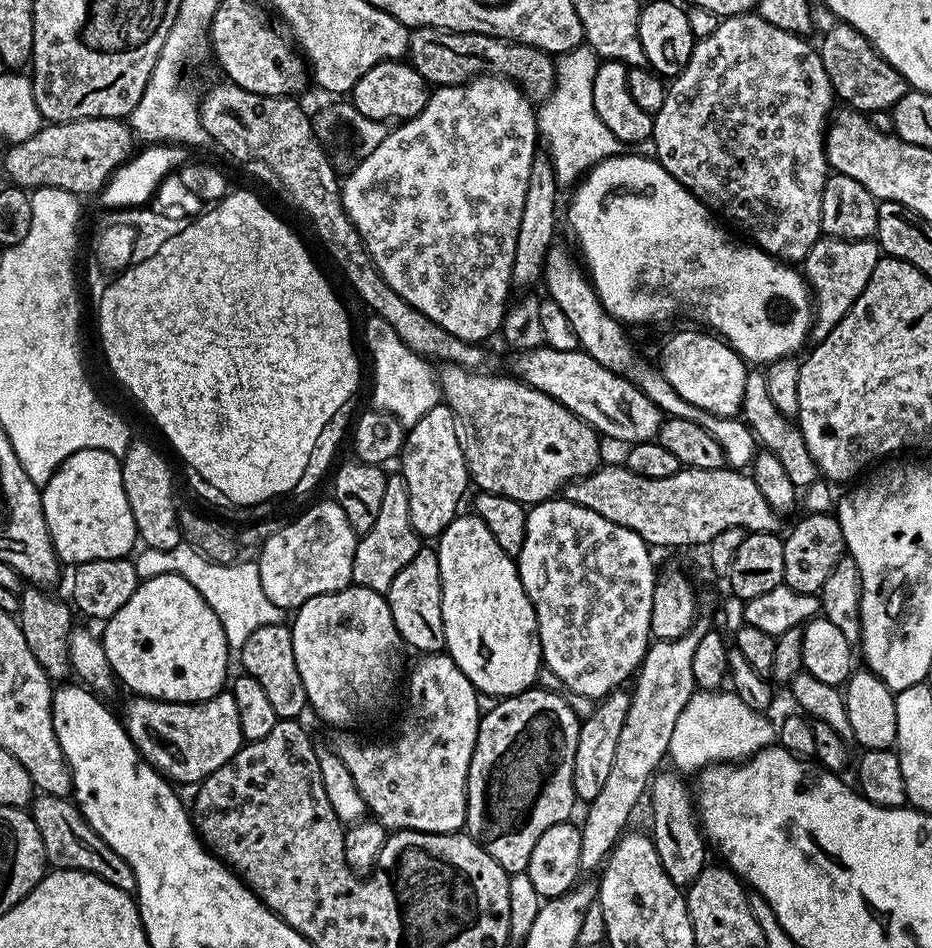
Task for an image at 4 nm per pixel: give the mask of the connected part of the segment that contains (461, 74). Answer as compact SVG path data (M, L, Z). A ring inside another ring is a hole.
M413 28L408 38L407 59L432 86L467 84L478 76L498 76L520 86L533 102L543 102L551 94L556 78L553 57L543 48L531 48L510 40L499 40L481 32L453 32L446 28Z

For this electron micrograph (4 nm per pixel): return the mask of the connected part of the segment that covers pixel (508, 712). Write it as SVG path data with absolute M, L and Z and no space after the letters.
M533 686L524 692L520 692L517 696L505 696L497 699L492 709L485 711L480 718L478 726L478 736L474 742L474 752L470 758L470 768L468 770L468 789L466 790L466 818L464 819L464 828L467 835L471 836L476 843L482 845L486 850L486 854L490 854L490 858L494 858L494 862L498 862L498 866L502 866L504 871L511 874L513 872L527 872L528 863L530 862L530 854L534 854L534 842L538 842L538 838L542 838L542 834L546 834L546 830L550 830L550 826L565 823L569 819L568 816L572 812L572 807L578 804L576 799L576 791L574 790L574 754L578 746L578 734L581 726L581 717L577 716L575 710L568 705L567 699L556 690L549 690L539 686Z

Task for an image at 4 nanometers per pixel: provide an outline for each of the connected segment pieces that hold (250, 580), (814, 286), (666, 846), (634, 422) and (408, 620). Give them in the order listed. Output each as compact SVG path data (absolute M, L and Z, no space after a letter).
M183 542L174 546L174 550L141 547L135 553L134 563L136 575L140 580L149 580L158 574L171 572L186 578L186 582L190 582L190 586L194 586L194 590L198 590L198 594L206 598L210 610L218 614L218 622L222 622L222 630L226 634L229 649L240 649L246 642L246 638L250 638L250 634L258 630L258 626L285 623L285 609L274 606L274 602L266 598L255 563L215 564Z
M824 236L810 246L802 261L802 272L814 301L814 319L810 325L813 341L825 340L838 326L840 319L854 306L854 302L866 290L874 266L882 258L879 243L870 240L840 240L836 236Z
M657 771L650 781L646 793L647 799L652 799L652 845L658 850L658 862L662 862L662 870L666 870L666 878L670 882L687 886L698 878L698 874L706 867L704 860L704 844L706 837L698 823L697 813L694 811L694 796L684 785L685 777L675 771Z
M547 346L525 348L517 351L512 360L511 371L524 383L537 388L542 394L554 398L566 410L582 418L590 427L595 428L601 437L621 440L624 446L641 444L655 440L660 434L662 413L640 387L627 375L606 370L590 354L582 350L554 350Z
M421 547L420 552L418 554L414 554L414 558L410 558L410 562L406 562L406 566L402 566L402 570L398 570L398 578L394 578L394 582L390 582L390 586L388 587L386 593L386 599L388 605L390 606L390 614L394 618L394 626L398 630L401 641L403 641L403 643L407 645L407 647L409 644L410 647L417 648L417 653L436 654L444 648L444 627L442 626L442 602L440 601L441 598L442 590L440 589L440 571L438 570L438 558L436 557L435 551L433 551L431 547Z

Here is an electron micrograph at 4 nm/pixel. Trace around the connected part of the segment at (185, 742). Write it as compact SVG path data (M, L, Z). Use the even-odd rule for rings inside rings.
M221 690L214 698L201 700L199 704L172 704L169 700L136 696L129 702L124 716L122 712L122 723L141 756L161 776L177 785L199 785L214 770L230 762L242 747L240 715L228 690ZM160 744L176 756L160 756Z

